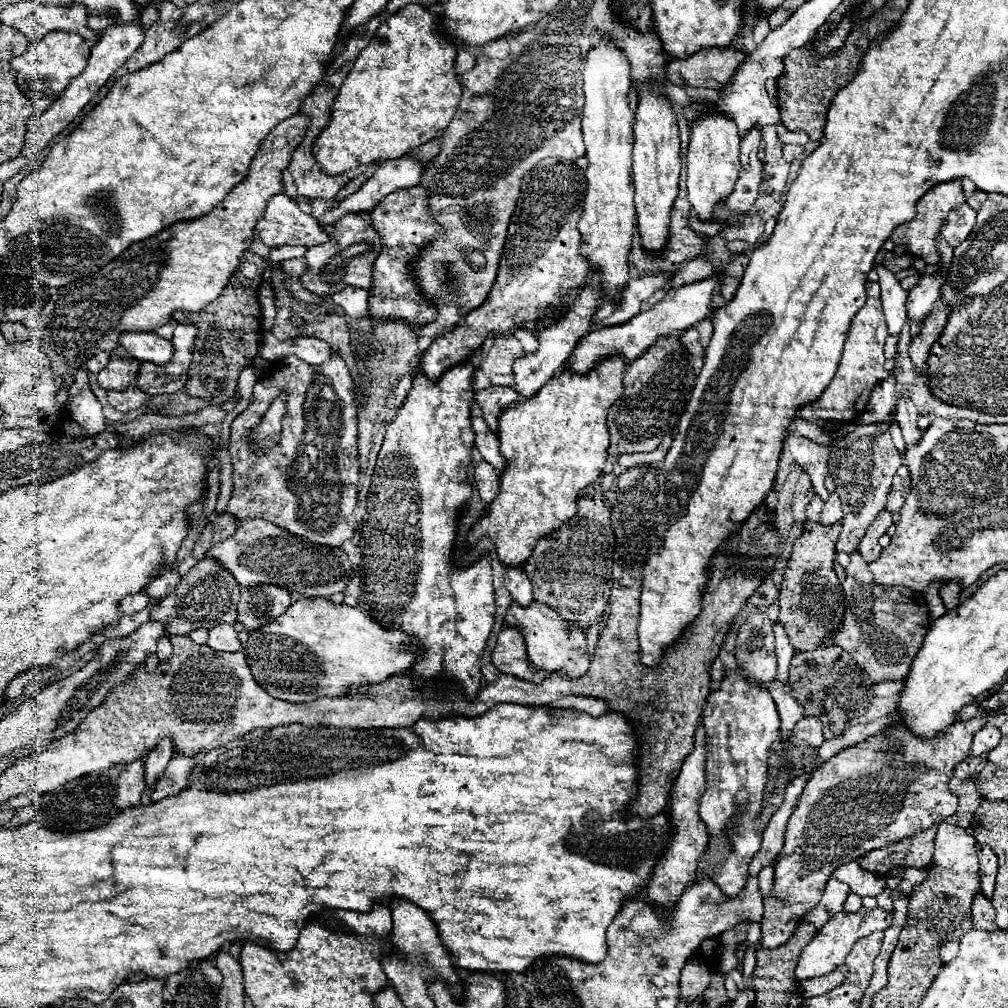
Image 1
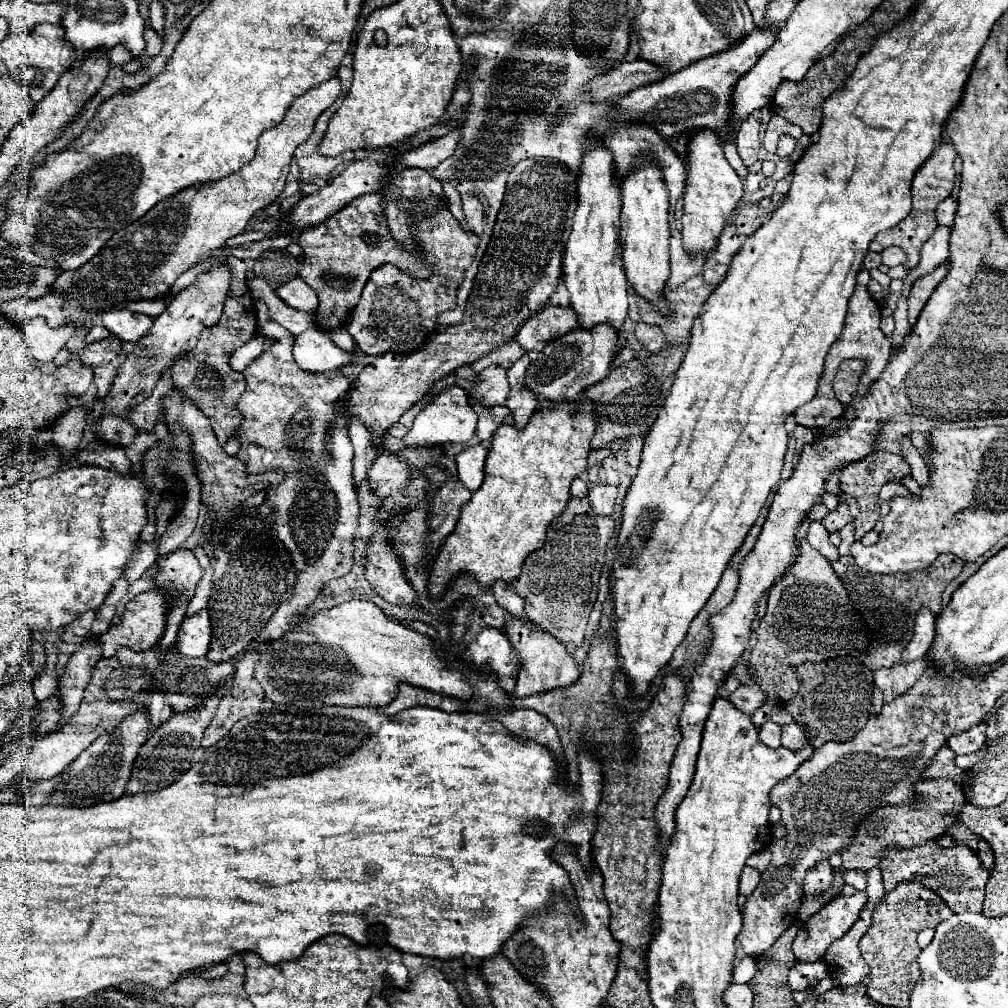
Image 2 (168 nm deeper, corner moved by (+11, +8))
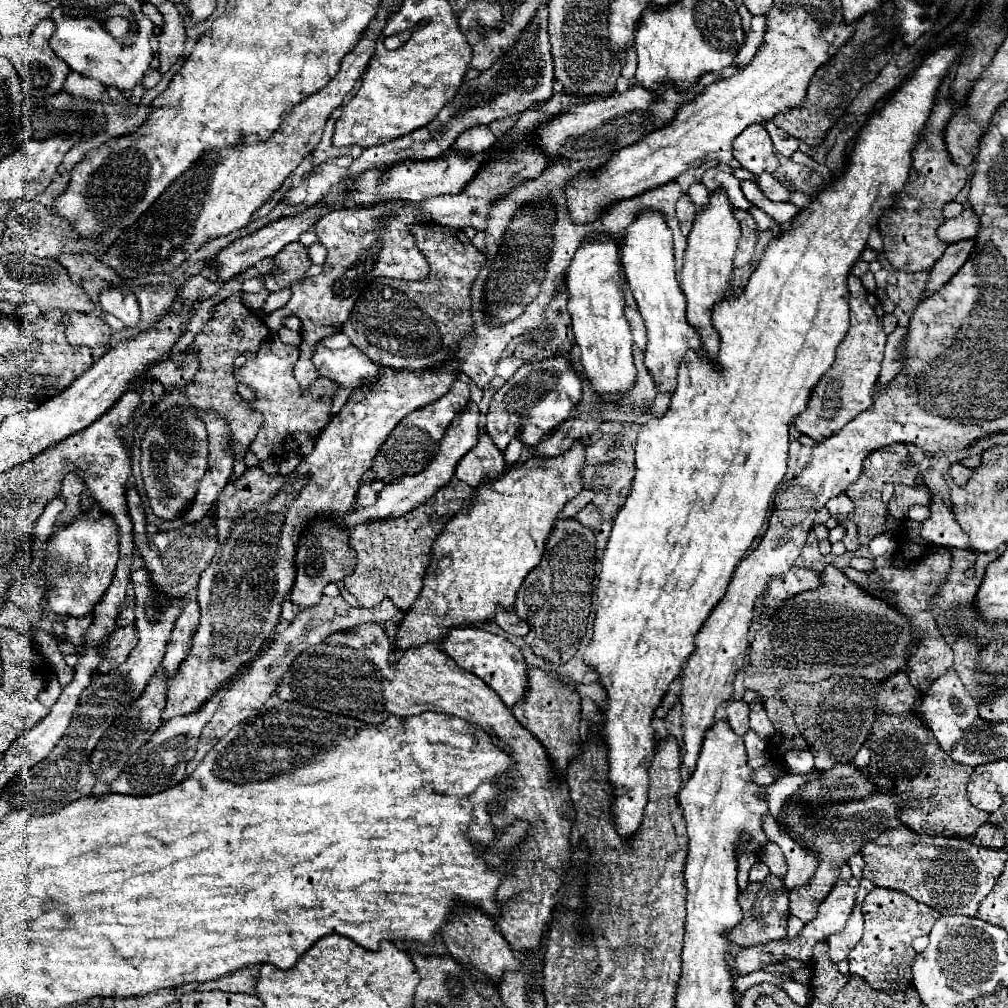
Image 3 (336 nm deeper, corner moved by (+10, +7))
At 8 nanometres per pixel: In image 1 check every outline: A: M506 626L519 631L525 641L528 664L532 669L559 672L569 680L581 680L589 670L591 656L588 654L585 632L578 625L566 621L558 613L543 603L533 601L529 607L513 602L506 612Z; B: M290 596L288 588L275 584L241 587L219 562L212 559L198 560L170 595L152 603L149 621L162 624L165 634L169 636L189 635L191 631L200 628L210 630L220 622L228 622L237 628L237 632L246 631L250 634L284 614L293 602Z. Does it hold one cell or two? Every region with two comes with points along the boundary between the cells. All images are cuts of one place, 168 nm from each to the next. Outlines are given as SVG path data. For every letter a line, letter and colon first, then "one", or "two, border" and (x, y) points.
A: one
B: two, border (242, 587), (239, 590), (235, 607), (236, 626)

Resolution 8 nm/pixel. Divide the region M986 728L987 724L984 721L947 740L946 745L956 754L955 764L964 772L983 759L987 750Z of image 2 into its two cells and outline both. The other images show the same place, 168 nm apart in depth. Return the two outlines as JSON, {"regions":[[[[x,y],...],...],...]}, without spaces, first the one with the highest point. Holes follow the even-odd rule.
{"regions":[[[[986,722],[979,723],[962,731],[957,735],[953,735],[947,740],[947,746],[955,752],[957,756],[967,755],[986,747]]],[[[986,747],[982,749],[978,749],[978,751],[975,751],[973,753],[969,753],[967,755],[961,755],[955,757],[955,764],[957,767],[961,768],[961,770],[968,771],[968,769],[971,769],[975,763],[979,763],[982,757],[984,757],[986,753]]]]}

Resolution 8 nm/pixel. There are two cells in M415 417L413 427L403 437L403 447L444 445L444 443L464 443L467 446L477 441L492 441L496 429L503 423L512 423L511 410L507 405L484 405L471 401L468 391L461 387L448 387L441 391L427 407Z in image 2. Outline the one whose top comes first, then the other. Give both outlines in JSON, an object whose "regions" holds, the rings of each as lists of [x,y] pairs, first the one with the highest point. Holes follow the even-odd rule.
{"regions":[[[[448,387],[441,391],[427,407],[424,407],[415,417],[413,427],[403,437],[403,447],[444,445],[444,443],[464,443],[467,446],[477,439],[478,416],[472,409],[472,401],[468,391],[461,387]]],[[[473,402],[472,409],[478,416],[477,441],[492,441],[499,425],[512,423],[511,410],[505,404],[493,406]]]]}

